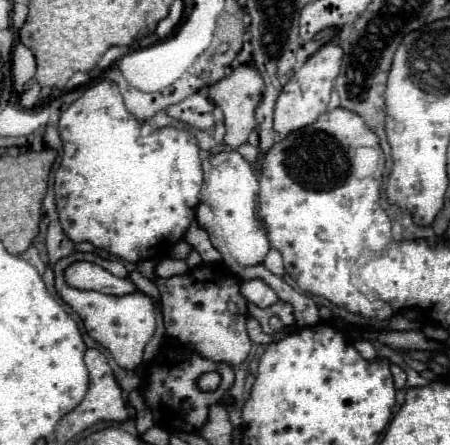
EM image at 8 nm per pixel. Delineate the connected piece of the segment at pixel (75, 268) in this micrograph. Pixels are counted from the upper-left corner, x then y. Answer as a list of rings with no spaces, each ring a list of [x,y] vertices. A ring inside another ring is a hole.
[[[92,262],[70,264],[70,268],[66,268],[66,282],[72,288],[96,290],[96,292],[106,292],[106,294],[116,294],[116,296],[124,296],[136,290],[130,278],[118,278]]]

